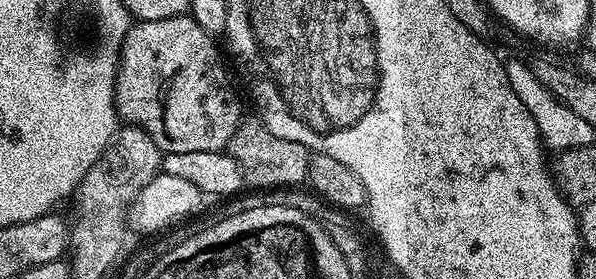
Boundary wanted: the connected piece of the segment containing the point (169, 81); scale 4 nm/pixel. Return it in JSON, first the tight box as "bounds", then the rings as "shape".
{"bounds":[114,16,244,154],"shape":[[[193,16],[169,17],[155,21],[138,21],[131,24],[122,40],[122,51],[118,58],[118,77],[114,80],[114,103],[118,110],[119,118],[131,126],[138,126],[150,137],[154,138],[155,145],[163,154],[179,153],[180,151],[222,151],[229,146],[232,135],[244,120],[242,105],[234,94],[234,89],[226,85],[226,69],[222,66],[222,57],[218,54],[218,45],[205,33],[203,26]]]}

